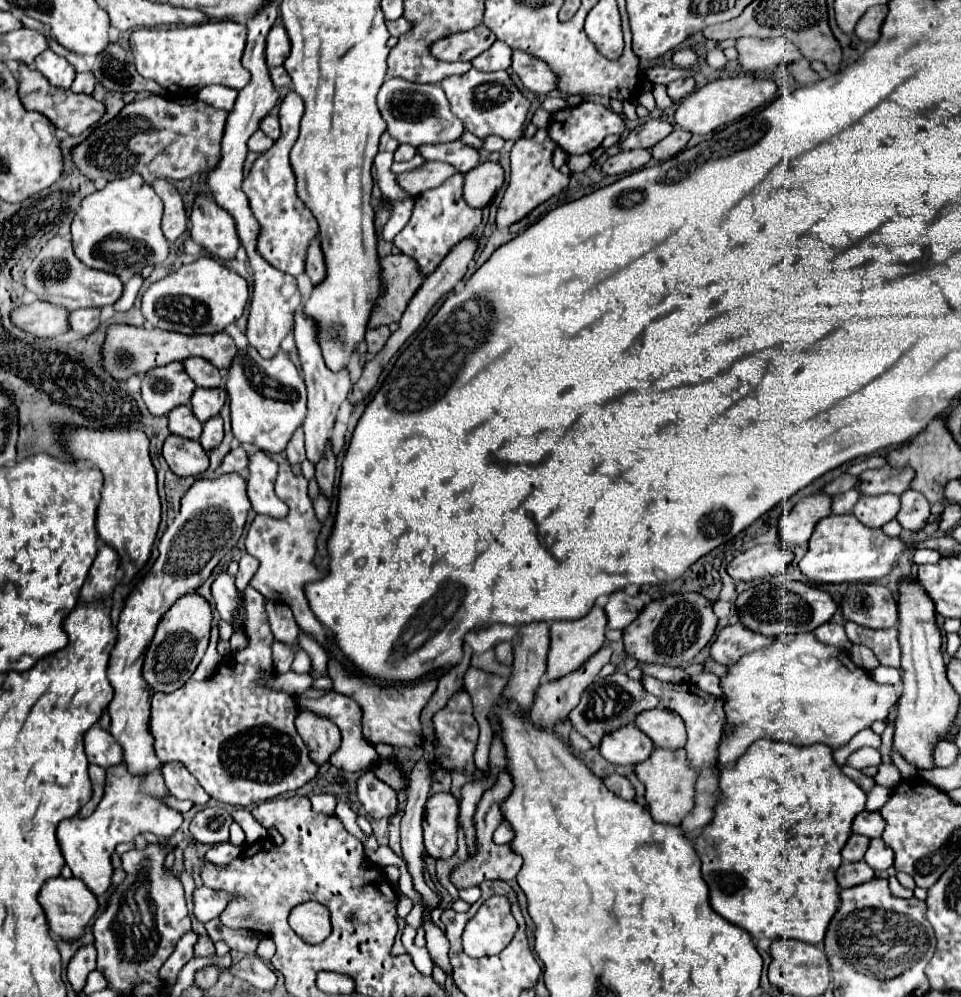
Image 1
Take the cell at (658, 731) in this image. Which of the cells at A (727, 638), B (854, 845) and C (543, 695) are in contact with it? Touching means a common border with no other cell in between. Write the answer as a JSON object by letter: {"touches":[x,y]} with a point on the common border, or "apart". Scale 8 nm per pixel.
{"A":"apart","B":"apart","C":"apart"}

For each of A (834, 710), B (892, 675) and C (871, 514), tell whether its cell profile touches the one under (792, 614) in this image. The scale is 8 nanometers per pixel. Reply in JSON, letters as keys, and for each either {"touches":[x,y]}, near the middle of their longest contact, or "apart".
{"A":{"touches":[793,634]},"B":"apart","C":"apart"}

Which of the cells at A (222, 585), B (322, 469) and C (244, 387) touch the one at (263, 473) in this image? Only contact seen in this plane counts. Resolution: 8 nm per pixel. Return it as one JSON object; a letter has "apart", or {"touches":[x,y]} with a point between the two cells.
{"A":"apart","B":"apart","C":{"touches":[262,451]}}

